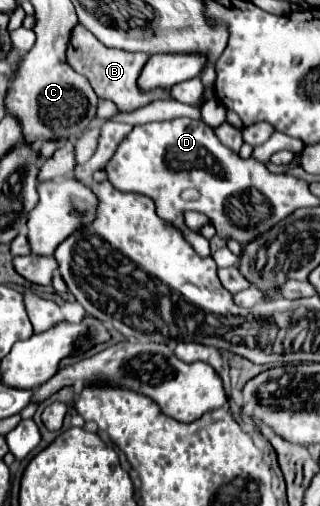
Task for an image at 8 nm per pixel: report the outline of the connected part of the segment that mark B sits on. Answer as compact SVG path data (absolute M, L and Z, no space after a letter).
M74 25L74 29L70 31L68 49L66 49L68 65L74 71L88 77L96 95L100 99L112 101L120 113L136 111L136 109L140 109L140 107L144 107L156 99L172 99L172 95L166 89L150 89L150 93L142 93L142 89L138 89L138 77L142 73L142 65L146 65L148 59L150 59L148 53L130 53L130 51L122 51L122 49L104 47L82 25Z

